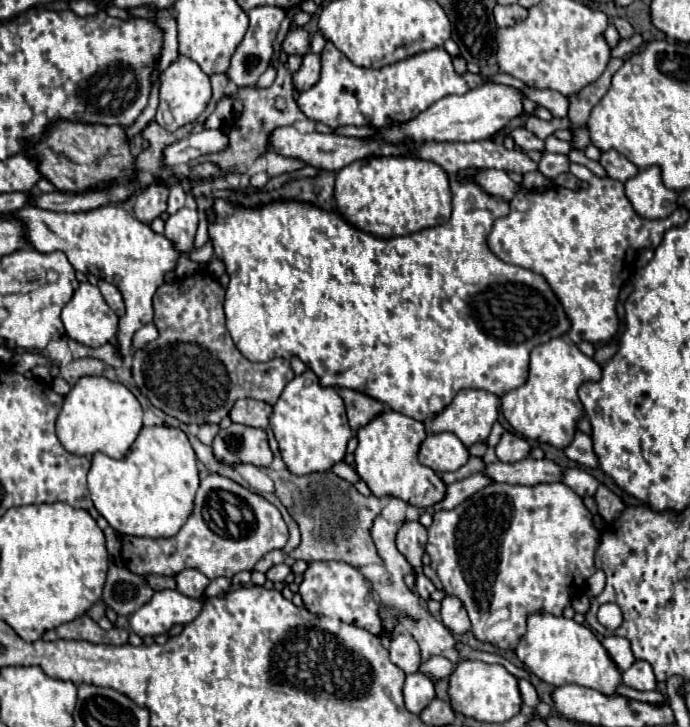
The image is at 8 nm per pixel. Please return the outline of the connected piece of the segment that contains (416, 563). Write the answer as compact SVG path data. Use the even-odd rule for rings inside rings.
M405 521L397 533L395 543L399 553L415 567L415 571L421 571L421 557L427 543L427 529L419 521Z

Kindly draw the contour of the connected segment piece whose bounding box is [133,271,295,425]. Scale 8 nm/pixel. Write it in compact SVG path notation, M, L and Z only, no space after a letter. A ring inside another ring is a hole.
M205 271L195 273L191 277L179 279L175 283L163 283L153 295L155 319L153 323L159 329L159 337L147 343L143 349L133 353L133 379L137 389L149 399L149 403L163 413L183 421L183 423L219 423L233 407L237 399L251 397L273 405L281 395L283 387L295 377L289 359L271 359L267 363L251 363L247 357L239 353L233 345L233 339L225 327L223 313L223 297L225 289L207 275Z

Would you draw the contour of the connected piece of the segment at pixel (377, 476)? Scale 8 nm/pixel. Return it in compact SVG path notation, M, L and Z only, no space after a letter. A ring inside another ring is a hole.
M383 411L375 419L371 419L365 427L357 429L359 445L355 449L355 471L367 483L367 487L371 489L371 493L375 497L393 495L415 507L433 507L437 501L441 501L441 497L445 495L445 483L435 475L433 469L423 467L417 461L417 449L425 437L427 437L427 433L425 433L425 425L421 421L405 417L397 411Z

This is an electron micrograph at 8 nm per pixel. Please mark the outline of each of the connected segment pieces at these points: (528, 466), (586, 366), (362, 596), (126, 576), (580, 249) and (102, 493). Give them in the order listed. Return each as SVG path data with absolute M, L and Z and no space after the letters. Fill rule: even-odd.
M527 457L523 461L517 461L517 463L501 463L501 461L495 461L491 465L487 465L483 469L483 475L487 475L491 481L497 481L497 483L511 483L511 485L537 485L537 483L553 483L553 481L559 481L561 479L561 467L557 467L553 461L547 461L547 459L533 459L533 457Z
M555 337L547 343L537 345L531 351L529 377L521 387L507 391L501 397L501 411L509 421L509 425L523 437L563 449L573 439L577 419L583 417L583 407L577 397L579 385L585 381L599 381L599 379L601 379L601 367L591 357L583 355L571 341Z
M337 561L309 563L309 569L305 571L305 579L299 585L299 593L305 601L305 607L311 613L339 617L345 623L367 629L373 635L379 635L383 631L381 619L379 619L379 603L375 601L373 591L367 585L367 579L347 563L337 563Z
M115 563L109 565L107 581L103 587L103 601L117 615L133 615L141 605L151 601L153 589L147 585L145 577L131 573Z
M593 177L587 189L571 191L565 187L553 187L549 191L517 191L511 199L511 211L505 217L499 217L493 223L493 229L487 237L489 249L503 259L505 263L513 263L525 269L531 269L545 277L557 299L561 301L565 315L571 323L567 337L573 343L589 341L589 343L605 343L611 341L619 329L617 319L617 297L621 289L621 267L627 249L656 249L663 241L665 231L671 229L669 219L645 219L635 213L629 199L625 197L625 189L619 181L609 177Z
M165 425L143 427L123 459L117 461L95 453L87 481L95 509L117 533L173 537L193 511L193 499L199 487L197 457L181 429Z

